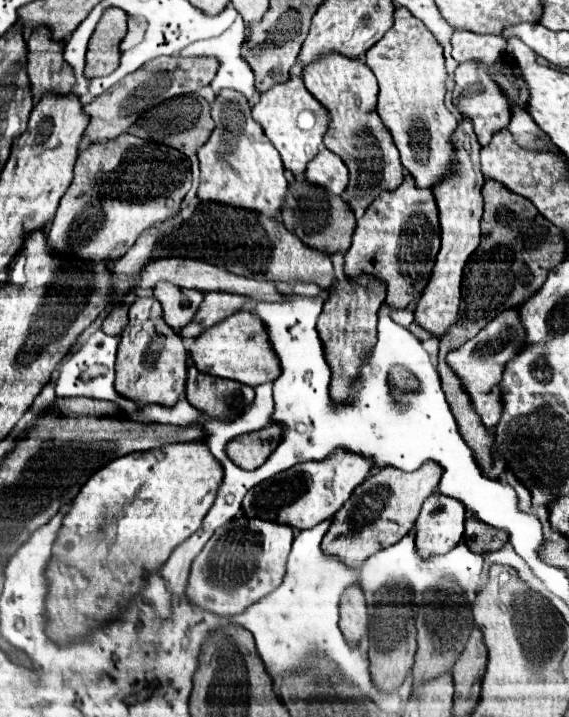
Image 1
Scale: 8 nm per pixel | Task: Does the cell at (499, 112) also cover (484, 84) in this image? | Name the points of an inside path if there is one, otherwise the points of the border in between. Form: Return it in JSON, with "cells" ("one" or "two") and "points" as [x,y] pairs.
{"cells":"one","points":[[495,97]]}

